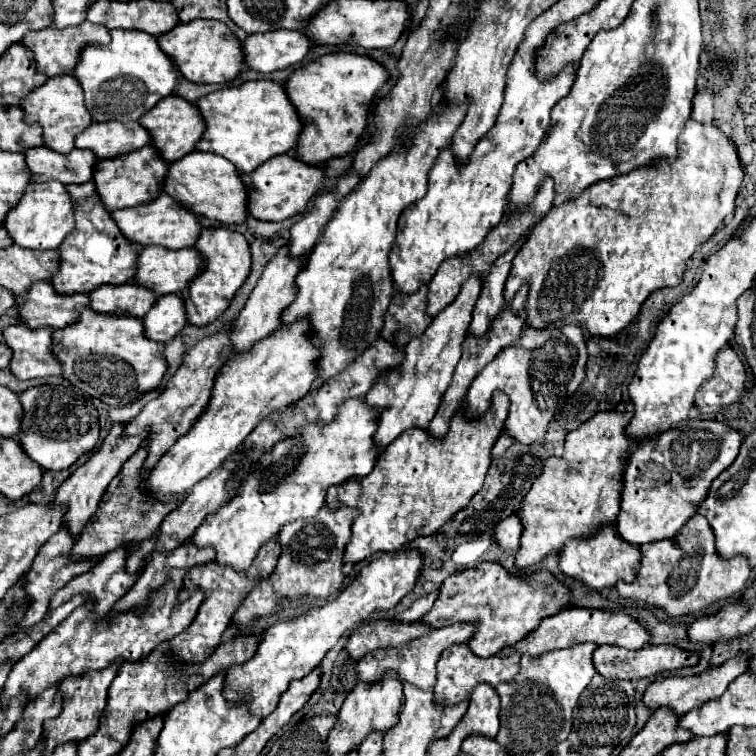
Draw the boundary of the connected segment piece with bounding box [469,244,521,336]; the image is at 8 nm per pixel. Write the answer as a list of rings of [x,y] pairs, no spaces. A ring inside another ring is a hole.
[[[513,246],[509,248],[509,252],[501,254],[489,268],[489,274],[487,278],[483,280],[483,290],[481,290],[481,296],[475,304],[475,310],[473,310],[473,320],[469,324],[469,334],[475,334],[475,336],[483,336],[485,330],[489,328],[493,316],[503,308],[505,304],[505,298],[503,298],[503,288],[505,288],[505,280],[507,280],[507,274],[509,274],[509,268],[511,268],[511,260],[515,258],[515,254],[519,252],[521,246]]]

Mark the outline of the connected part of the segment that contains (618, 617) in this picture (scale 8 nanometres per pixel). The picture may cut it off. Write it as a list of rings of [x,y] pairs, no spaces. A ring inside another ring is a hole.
[[[567,608],[555,616],[541,620],[539,628],[533,634],[529,634],[527,638],[523,638],[521,642],[517,642],[513,646],[513,650],[519,650],[521,654],[527,652],[527,654],[539,656],[543,652],[557,650],[557,648],[571,648],[573,644],[581,644],[587,640],[593,640],[599,646],[613,644],[613,646],[623,646],[627,650],[639,650],[639,648],[649,646],[651,634],[643,622],[639,622],[637,618],[633,618],[621,610],[605,612],[605,610],[589,610],[589,608]]]

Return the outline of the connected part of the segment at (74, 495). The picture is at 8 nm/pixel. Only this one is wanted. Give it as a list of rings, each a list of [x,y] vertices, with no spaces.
[[[113,424],[107,438],[103,440],[101,448],[95,450],[57,490],[57,496],[55,496],[55,502],[53,504],[63,504],[67,506],[67,514],[63,516],[63,524],[69,526],[71,534],[73,536],[79,536],[83,526],[87,524],[89,516],[93,516],[93,512],[97,510],[103,494],[105,494],[105,488],[109,486],[109,482],[117,476],[117,472],[121,470],[123,462],[129,460],[129,456],[141,446],[141,442],[145,440],[147,432],[143,430],[141,436],[123,436],[125,432],[125,424]]]

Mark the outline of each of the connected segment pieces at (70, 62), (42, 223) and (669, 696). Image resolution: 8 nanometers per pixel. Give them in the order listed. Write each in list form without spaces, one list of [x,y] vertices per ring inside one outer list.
[[[85,20],[79,26],[67,26],[63,30],[51,26],[51,28],[39,30],[39,32],[27,32],[21,42],[25,44],[25,48],[29,48],[35,54],[39,72],[43,72],[45,76],[61,76],[61,74],[71,74],[71,70],[73,70],[73,66],[77,62],[79,52],[87,44],[105,44],[109,40],[111,40],[111,36],[109,36],[109,30],[105,26],[91,24],[91,22]]]
[[[43,182],[29,184],[21,200],[7,212],[3,220],[3,228],[13,238],[13,244],[31,250],[51,250],[57,248],[65,236],[73,230],[73,202],[61,182]]]
[[[733,656],[731,660],[727,660],[725,664],[721,666],[713,666],[711,670],[705,670],[701,674],[695,674],[695,676],[669,676],[669,678],[663,678],[663,680],[657,680],[653,684],[649,684],[645,696],[643,696],[643,702],[655,710],[655,708],[661,708],[661,706],[669,706],[671,710],[679,712],[679,716],[683,716],[685,712],[689,712],[691,708],[697,708],[701,704],[705,704],[707,700],[713,700],[713,698],[719,698],[727,686],[737,678],[741,676],[745,670],[749,670],[749,656]]]

